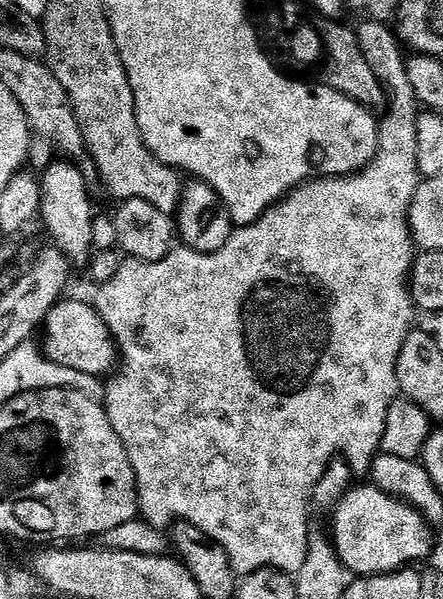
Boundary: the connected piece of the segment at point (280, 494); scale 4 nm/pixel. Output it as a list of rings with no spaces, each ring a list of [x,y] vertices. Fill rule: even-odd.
[[[361,20],[358,23],[356,23],[355,29],[357,31],[357,39],[359,40],[359,48],[363,48],[363,56],[367,56],[367,64],[371,64],[371,72],[375,72],[379,84],[385,89],[387,111],[389,110],[389,115],[385,119],[383,117],[380,119],[377,131],[377,151],[370,160],[369,165],[355,174],[347,174],[339,178],[319,177],[301,183],[292,192],[286,194],[281,201],[275,203],[262,218],[255,220],[249,226],[234,229],[233,235],[227,240],[227,244],[223,244],[223,248],[219,248],[210,254],[201,254],[197,250],[190,250],[188,248],[174,248],[170,250],[166,258],[158,262],[141,262],[137,258],[129,258],[122,261],[119,272],[115,272],[115,276],[111,276],[111,280],[100,283],[98,290],[101,291],[98,292],[97,299],[95,299],[99,316],[107,324],[107,328],[111,332],[114,342],[117,343],[119,351],[119,369],[108,379],[103,405],[107,416],[111,420],[111,428],[115,428],[119,440],[123,440],[123,448],[127,448],[127,456],[131,460],[131,468],[135,472],[140,517],[151,525],[160,528],[172,527],[178,520],[189,522],[195,528],[199,528],[208,538],[219,543],[223,548],[223,552],[227,552],[227,556],[231,560],[231,568],[234,574],[238,576],[253,574],[256,570],[282,570],[284,574],[296,576],[300,569],[303,568],[303,562],[307,559],[311,539],[311,533],[309,533],[309,512],[311,513],[313,489],[334,459],[344,459],[354,475],[359,476],[359,474],[363,474],[365,476],[370,473],[373,461],[376,460],[381,450],[383,432],[387,428],[387,412],[391,408],[391,404],[398,401],[399,398],[396,380],[396,361],[399,360],[400,349],[403,348],[404,341],[407,340],[409,332],[415,326],[415,323],[413,323],[415,307],[413,298],[409,295],[409,276],[415,261],[415,245],[409,231],[409,209],[411,208],[412,198],[415,196],[417,186],[423,181],[416,158],[419,103],[415,96],[415,88],[411,88],[411,80],[407,76],[407,68],[405,67],[407,58],[406,55],[401,55],[403,46],[396,33],[384,22]]]

